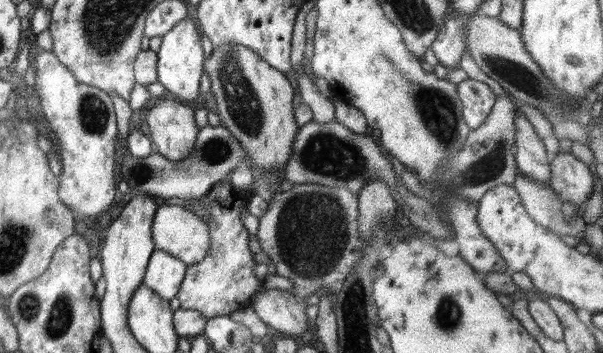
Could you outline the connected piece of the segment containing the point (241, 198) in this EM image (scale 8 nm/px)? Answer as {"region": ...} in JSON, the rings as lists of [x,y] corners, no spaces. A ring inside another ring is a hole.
{"region":[[[228,180],[216,182],[210,191],[206,192],[200,199],[204,201],[202,207],[210,215],[210,221],[206,221],[208,231],[210,231],[210,248],[206,252],[206,258],[201,262],[190,264],[187,267],[184,279],[182,280],[178,295],[179,307],[187,310],[198,310],[210,319],[216,316],[228,315],[236,309],[246,309],[252,305],[252,295],[263,287],[263,281],[254,274],[256,261],[252,258],[254,254],[248,244],[250,234],[242,222],[242,209],[248,211],[248,203],[252,194],[244,187],[236,187]]]}

